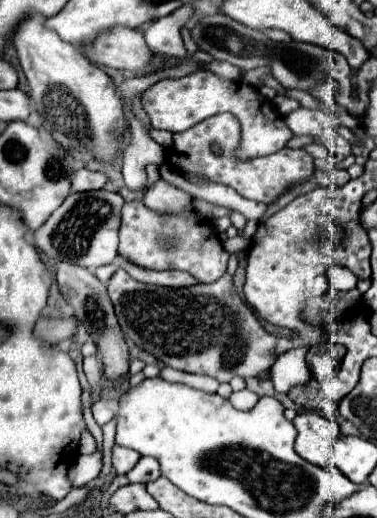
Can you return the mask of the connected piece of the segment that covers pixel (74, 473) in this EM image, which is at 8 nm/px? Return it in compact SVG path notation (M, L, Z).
M95 452L91 456L77 456L73 466L69 468L69 480L71 480L71 486L73 488L79 488L79 486L85 486L89 484L91 480L95 480L101 472L101 454Z

